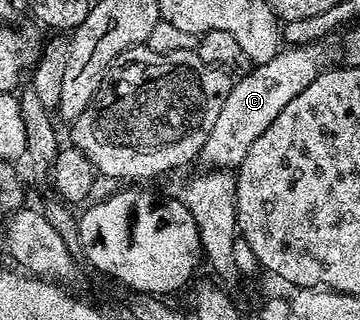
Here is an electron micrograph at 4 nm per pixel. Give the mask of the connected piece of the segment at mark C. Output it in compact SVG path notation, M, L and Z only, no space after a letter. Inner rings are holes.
M334 38L317 40L304 46L283 47L272 58L263 64L255 64L249 72L243 72L230 85L230 93L220 108L208 139L199 152L199 163L216 170L234 170L244 162L248 150L252 150L252 142L276 122L276 114L300 94L321 72L325 72L337 60L340 44Z

